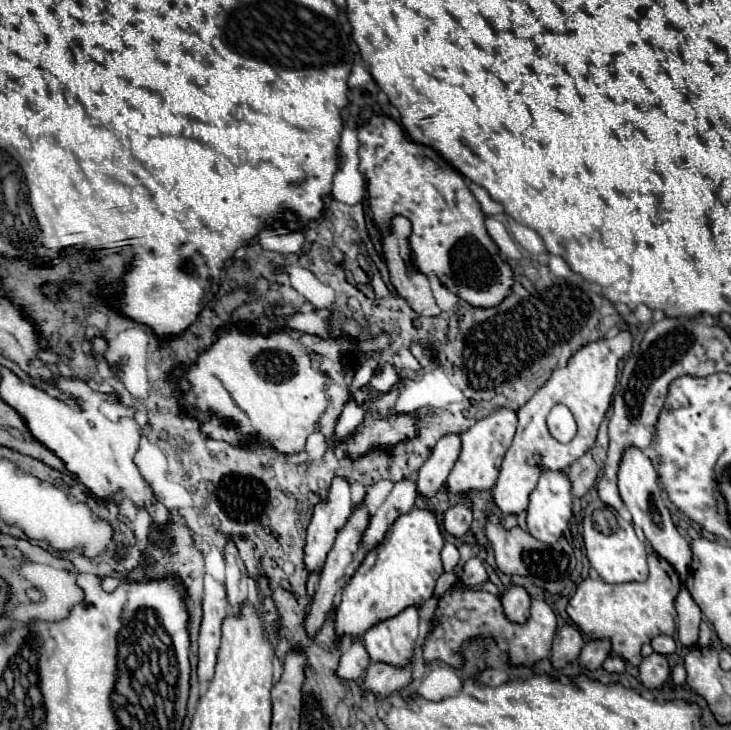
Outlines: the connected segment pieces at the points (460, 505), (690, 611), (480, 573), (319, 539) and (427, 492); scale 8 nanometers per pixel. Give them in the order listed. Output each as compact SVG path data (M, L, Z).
M461 495L459 501L445 511L445 523L443 525L453 537L463 537L467 533L467 529L471 527L471 521L473 521L471 515L473 515L471 499Z
M679 595L679 599L675 601L675 607L677 607L677 615L679 615L679 625L677 625L679 641L685 647L697 645L701 609L695 605L695 601L689 595Z
M477 555L473 559L469 559L465 563L465 571L463 571L463 577L461 577L461 583L465 585L479 585L479 583L485 583L489 577L487 577L487 571L483 567L483 555Z
M335 477L331 481L327 499L319 501L313 509L313 519L307 527L307 547L305 565L309 571L321 571L329 549L335 543L339 529L345 525L351 503L351 487L345 477Z
M447 433L443 435L431 451L431 457L417 473L419 493L425 497L433 497L441 485L445 485L447 475L451 473L457 457L461 453L461 435Z

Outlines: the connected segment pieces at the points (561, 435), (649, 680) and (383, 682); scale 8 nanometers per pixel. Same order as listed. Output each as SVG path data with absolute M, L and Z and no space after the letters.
M555 405L547 415L547 427L555 441L569 443L577 433L577 423L573 413L565 405Z
M651 653L649 657L643 659L639 667L639 679L647 689L657 689L669 679L669 661L667 655L661 653Z
M413 661L403 667L393 667L389 663L371 663L363 687L375 697L387 697L389 693L409 685L411 673L413 673Z

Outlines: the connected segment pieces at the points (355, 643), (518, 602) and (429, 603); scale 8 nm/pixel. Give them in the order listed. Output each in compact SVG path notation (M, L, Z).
M353 637L347 651L341 655L337 675L343 679L355 679L361 681L363 665L369 665L369 653L365 651L365 645L359 637Z
M513 585L501 595L501 603L505 609L505 615L511 621L527 621L529 617L529 605L531 597L523 585Z
M431 597L431 599L427 599L425 603L421 603L419 605L419 615L421 615L421 619L425 621L425 623L429 623L431 619L433 619L433 613L435 613L435 609L437 609L437 603L439 603L439 597Z

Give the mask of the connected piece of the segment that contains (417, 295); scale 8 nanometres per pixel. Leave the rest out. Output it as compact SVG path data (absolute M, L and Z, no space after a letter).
M395 217L393 225L391 225L391 233L383 235L383 253L387 259L387 267L391 273L391 283L397 289L399 297L403 297L409 305L409 309L413 309L417 313L417 317L437 317L441 315L439 305L433 299L433 293L429 289L429 279L423 273L417 273L417 269L413 269L411 257L409 257L409 233L411 233L411 225L405 217Z

